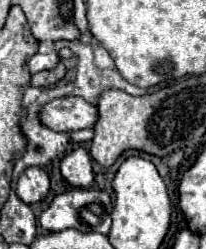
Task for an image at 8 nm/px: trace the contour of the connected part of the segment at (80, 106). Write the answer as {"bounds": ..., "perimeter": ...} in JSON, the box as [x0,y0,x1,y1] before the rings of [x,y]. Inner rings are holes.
{"bounds":[39,97,97,133],"perimeter":[[[59,97],[45,103],[39,111],[39,121],[59,133],[71,133],[85,127],[93,127],[97,121],[97,109],[79,97]]]}

